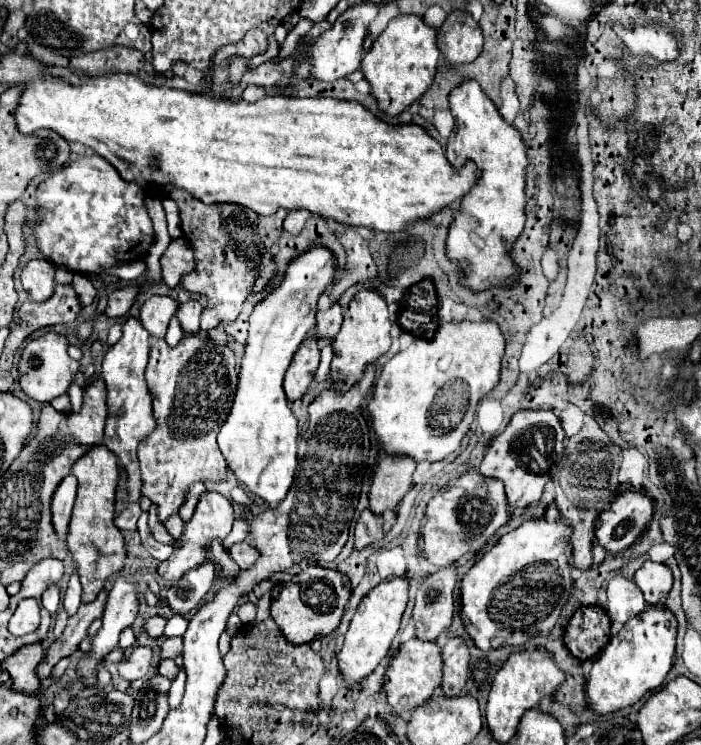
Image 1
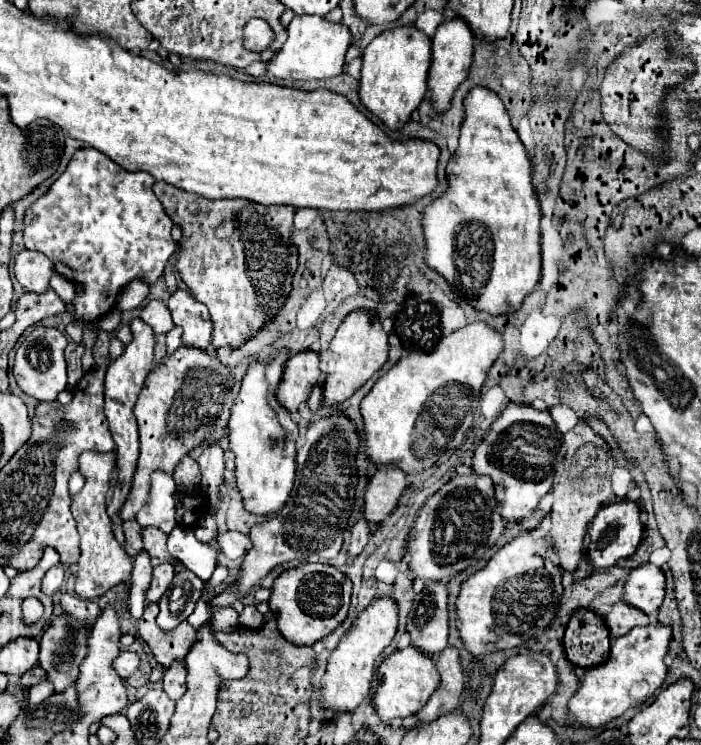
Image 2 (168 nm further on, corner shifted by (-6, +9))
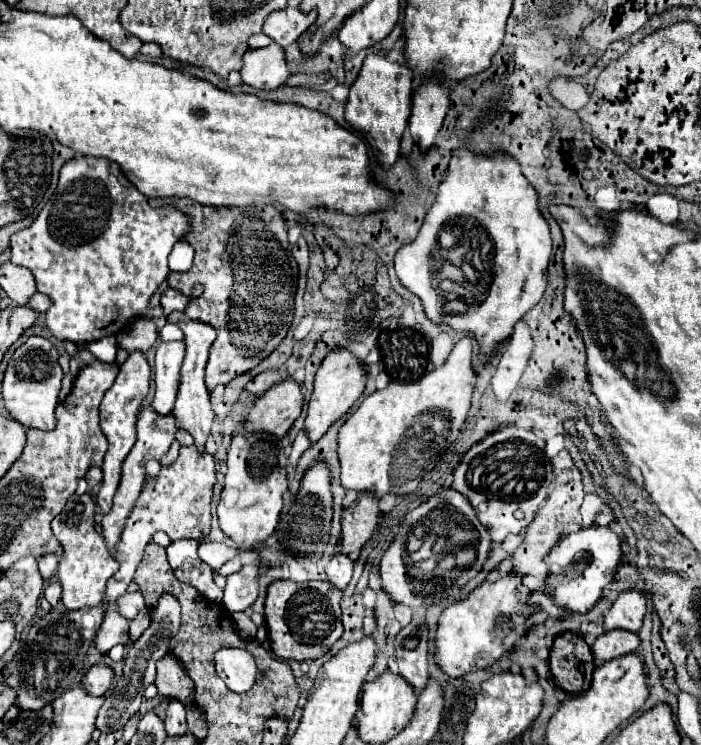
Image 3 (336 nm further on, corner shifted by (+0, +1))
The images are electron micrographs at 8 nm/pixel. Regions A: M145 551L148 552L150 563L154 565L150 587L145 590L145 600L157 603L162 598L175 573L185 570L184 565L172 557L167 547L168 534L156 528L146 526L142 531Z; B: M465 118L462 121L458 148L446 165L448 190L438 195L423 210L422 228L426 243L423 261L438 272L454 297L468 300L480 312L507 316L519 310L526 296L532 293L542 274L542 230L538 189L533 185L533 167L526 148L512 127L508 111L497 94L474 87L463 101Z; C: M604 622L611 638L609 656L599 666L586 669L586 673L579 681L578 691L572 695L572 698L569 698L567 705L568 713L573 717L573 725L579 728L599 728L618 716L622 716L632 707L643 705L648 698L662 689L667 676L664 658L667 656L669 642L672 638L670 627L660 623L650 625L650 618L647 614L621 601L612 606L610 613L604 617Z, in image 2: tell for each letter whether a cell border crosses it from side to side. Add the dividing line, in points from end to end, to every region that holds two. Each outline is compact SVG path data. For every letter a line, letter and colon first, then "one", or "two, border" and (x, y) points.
A: two, border (154, 566), (159, 563), (168, 562), (174, 566), (175, 572)
B: one
C: two, border (649, 625), (637, 626), (622, 636), (611, 639)

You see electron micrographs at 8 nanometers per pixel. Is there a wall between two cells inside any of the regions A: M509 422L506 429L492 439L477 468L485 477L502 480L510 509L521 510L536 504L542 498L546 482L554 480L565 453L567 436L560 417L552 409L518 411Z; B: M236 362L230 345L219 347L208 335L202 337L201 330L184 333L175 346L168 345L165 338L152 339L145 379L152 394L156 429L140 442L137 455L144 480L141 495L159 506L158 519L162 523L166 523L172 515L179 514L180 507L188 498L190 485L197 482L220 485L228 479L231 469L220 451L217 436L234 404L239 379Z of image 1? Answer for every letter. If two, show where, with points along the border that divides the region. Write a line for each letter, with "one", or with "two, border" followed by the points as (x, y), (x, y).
A: one
B: one

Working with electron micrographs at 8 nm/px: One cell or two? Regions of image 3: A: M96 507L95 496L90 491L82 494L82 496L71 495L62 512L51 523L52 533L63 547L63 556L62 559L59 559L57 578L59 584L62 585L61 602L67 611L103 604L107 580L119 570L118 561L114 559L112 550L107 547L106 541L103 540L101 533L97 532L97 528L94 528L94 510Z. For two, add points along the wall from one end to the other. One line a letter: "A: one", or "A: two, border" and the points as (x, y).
A: one

